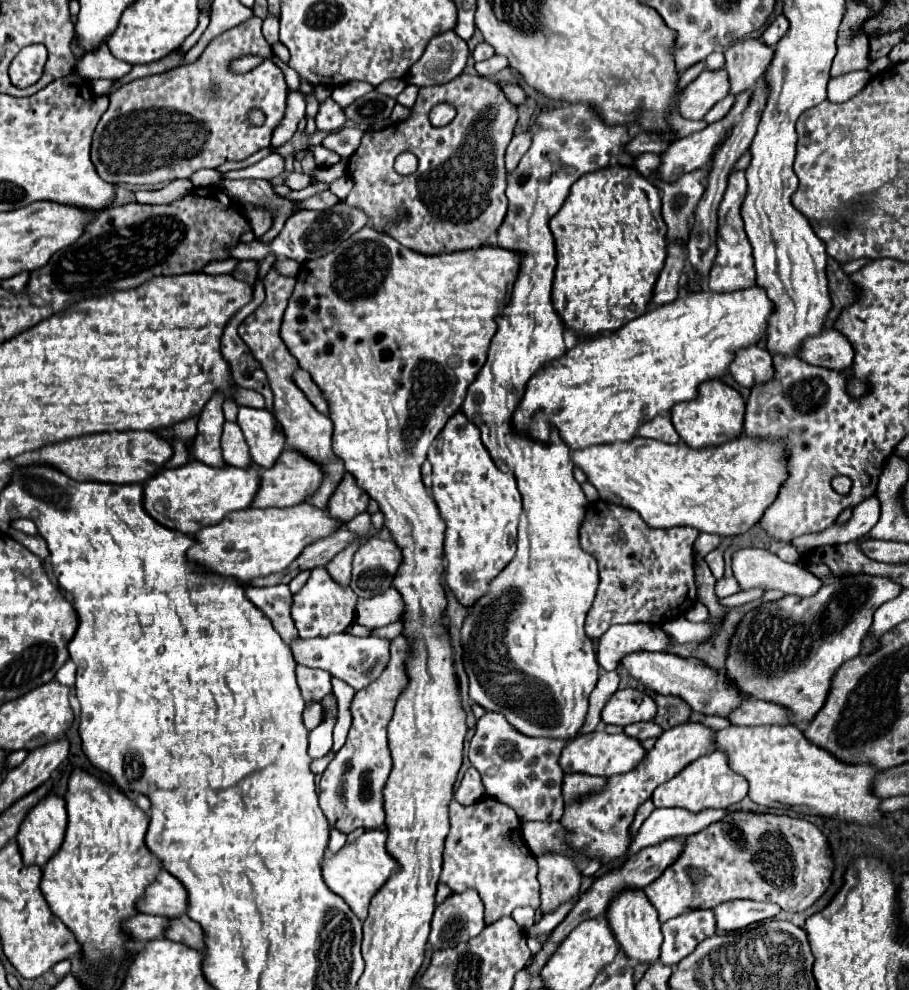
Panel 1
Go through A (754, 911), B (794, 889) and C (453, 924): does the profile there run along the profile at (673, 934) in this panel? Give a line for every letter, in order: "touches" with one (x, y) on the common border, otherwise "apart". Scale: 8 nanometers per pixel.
A: touches (715, 920)
B: touches (687, 911)
C: apart

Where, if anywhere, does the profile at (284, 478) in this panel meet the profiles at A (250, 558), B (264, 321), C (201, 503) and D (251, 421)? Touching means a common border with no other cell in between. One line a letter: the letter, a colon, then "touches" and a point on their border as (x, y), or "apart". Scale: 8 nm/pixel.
A: touches (278, 506)
B: touches (315, 464)
C: touches (258, 488)
D: touches (275, 461)

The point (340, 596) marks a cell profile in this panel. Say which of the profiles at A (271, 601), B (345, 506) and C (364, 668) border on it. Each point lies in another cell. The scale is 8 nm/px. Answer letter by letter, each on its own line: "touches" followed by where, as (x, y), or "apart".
A: touches (293, 619)
B: apart
C: touches (322, 636)

